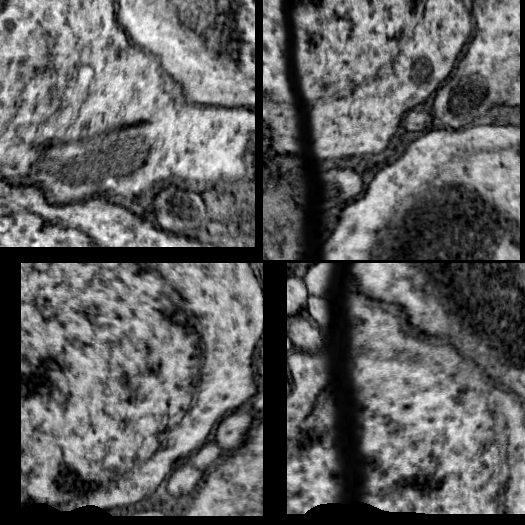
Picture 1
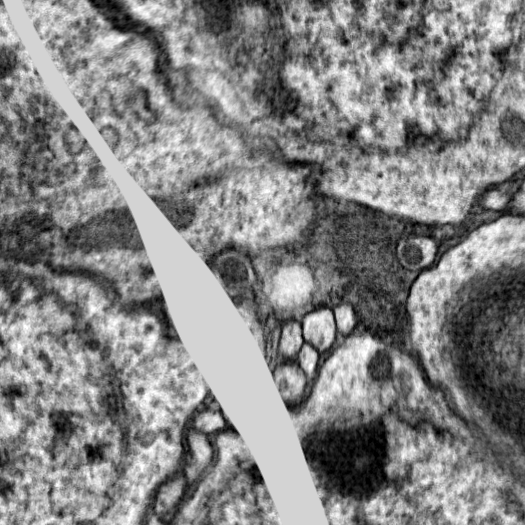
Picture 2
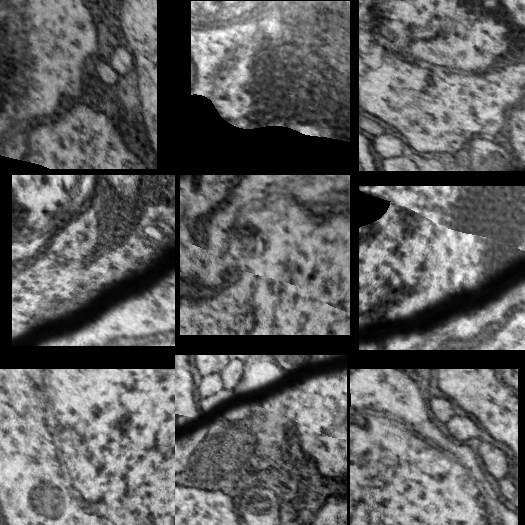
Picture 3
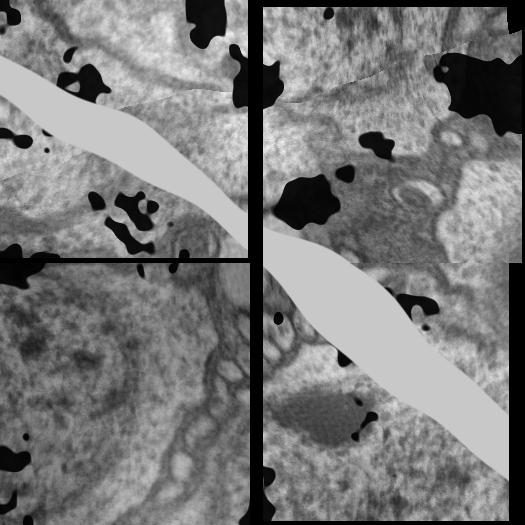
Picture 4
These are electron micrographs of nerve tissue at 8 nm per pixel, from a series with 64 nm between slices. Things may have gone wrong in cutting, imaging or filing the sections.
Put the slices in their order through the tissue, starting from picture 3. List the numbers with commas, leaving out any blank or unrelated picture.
3, 4, 2, 1

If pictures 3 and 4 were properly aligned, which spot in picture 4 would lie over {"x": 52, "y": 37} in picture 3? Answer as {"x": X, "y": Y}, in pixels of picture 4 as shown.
{"x": 514, "y": 198}

